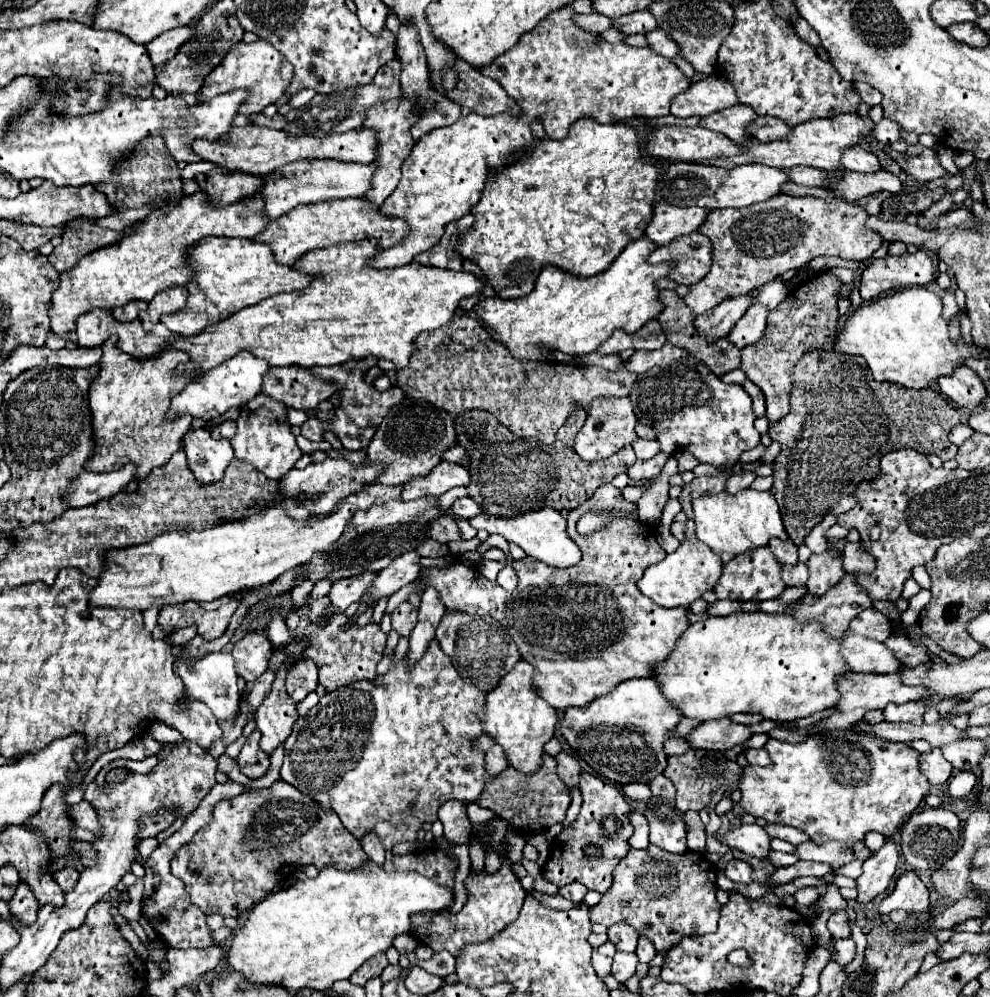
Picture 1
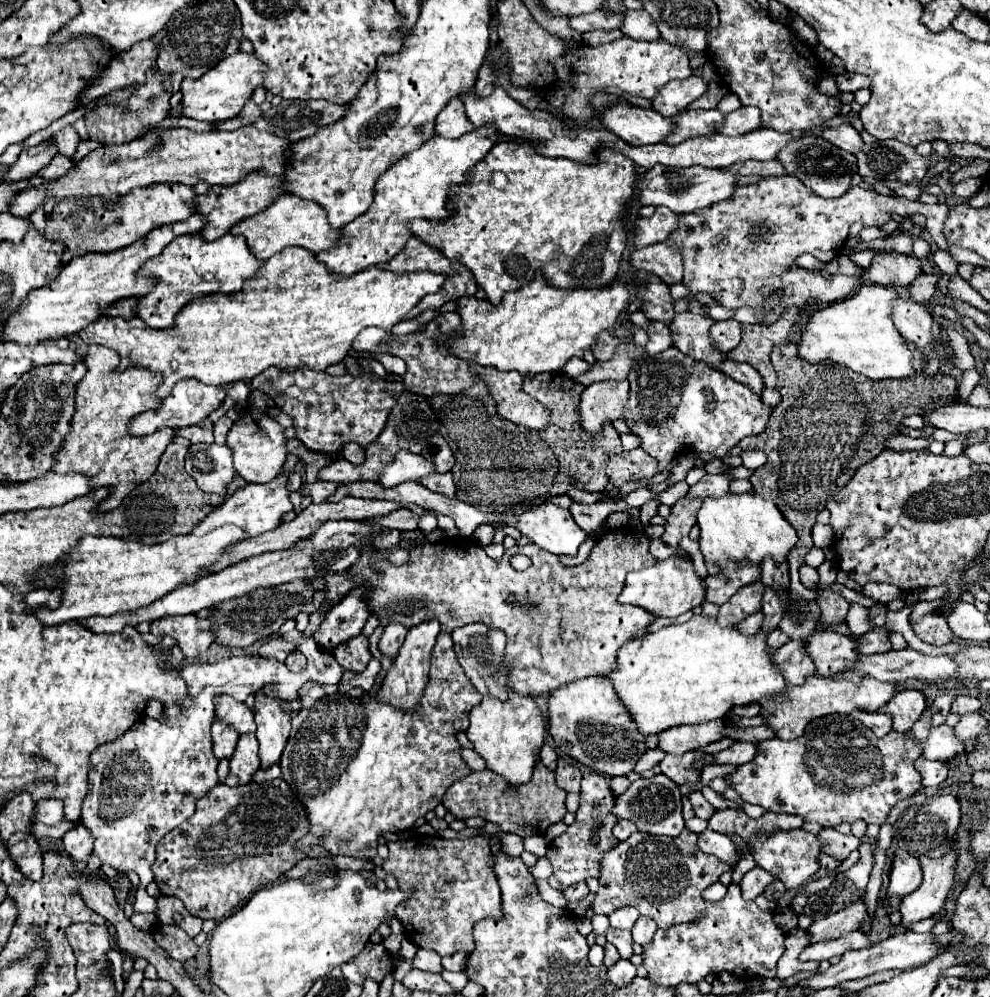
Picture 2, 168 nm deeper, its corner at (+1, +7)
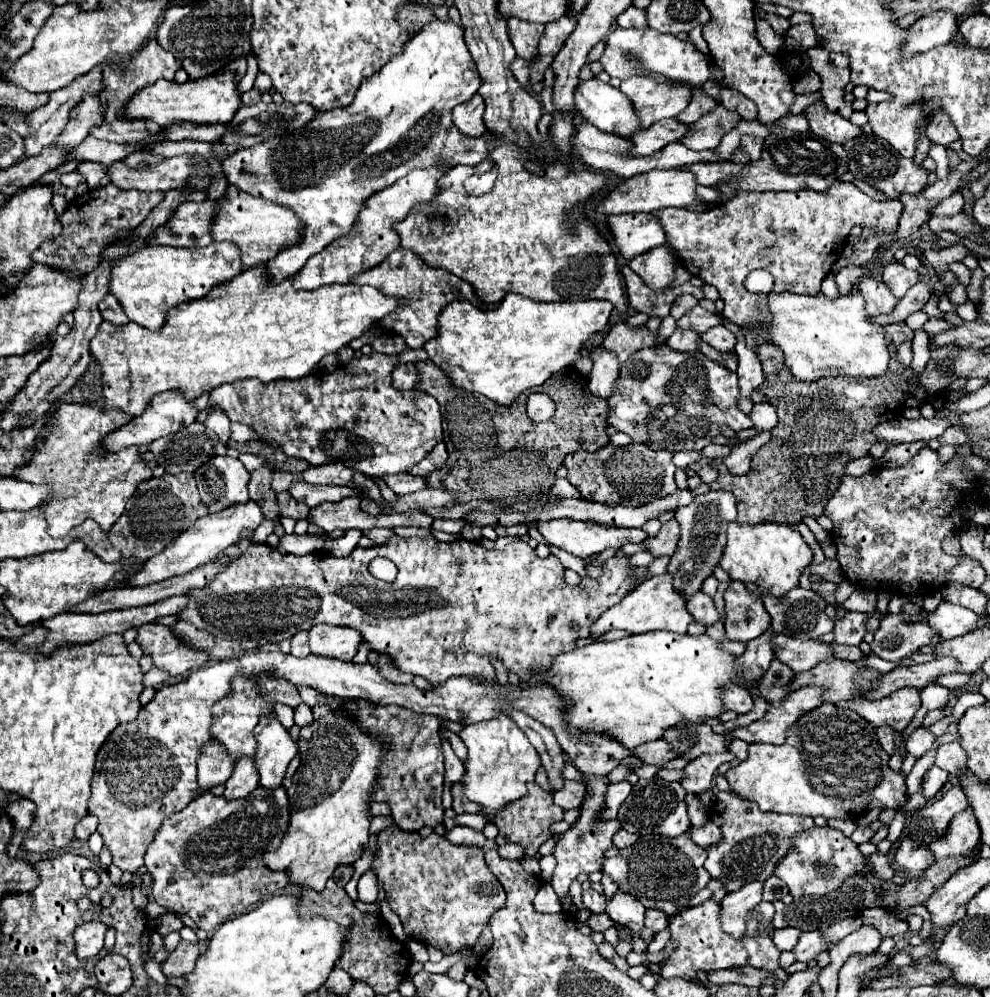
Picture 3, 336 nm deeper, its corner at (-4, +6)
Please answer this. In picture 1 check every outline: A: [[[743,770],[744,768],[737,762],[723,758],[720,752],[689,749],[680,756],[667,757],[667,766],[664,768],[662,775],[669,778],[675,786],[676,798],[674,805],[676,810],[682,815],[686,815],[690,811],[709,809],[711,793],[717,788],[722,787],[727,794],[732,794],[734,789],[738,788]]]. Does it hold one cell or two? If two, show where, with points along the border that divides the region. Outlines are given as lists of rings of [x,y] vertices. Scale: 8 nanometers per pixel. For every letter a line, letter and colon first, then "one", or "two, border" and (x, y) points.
A: one

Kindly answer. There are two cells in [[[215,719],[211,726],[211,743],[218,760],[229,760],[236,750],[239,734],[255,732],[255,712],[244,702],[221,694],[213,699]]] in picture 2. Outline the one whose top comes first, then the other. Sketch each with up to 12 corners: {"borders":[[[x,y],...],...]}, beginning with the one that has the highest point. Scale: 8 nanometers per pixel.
{"borders":[[[221,694],[213,699],[215,718],[238,734],[255,732],[255,712]],[[223,719],[211,726],[211,743],[218,760],[229,760],[239,734]]]}

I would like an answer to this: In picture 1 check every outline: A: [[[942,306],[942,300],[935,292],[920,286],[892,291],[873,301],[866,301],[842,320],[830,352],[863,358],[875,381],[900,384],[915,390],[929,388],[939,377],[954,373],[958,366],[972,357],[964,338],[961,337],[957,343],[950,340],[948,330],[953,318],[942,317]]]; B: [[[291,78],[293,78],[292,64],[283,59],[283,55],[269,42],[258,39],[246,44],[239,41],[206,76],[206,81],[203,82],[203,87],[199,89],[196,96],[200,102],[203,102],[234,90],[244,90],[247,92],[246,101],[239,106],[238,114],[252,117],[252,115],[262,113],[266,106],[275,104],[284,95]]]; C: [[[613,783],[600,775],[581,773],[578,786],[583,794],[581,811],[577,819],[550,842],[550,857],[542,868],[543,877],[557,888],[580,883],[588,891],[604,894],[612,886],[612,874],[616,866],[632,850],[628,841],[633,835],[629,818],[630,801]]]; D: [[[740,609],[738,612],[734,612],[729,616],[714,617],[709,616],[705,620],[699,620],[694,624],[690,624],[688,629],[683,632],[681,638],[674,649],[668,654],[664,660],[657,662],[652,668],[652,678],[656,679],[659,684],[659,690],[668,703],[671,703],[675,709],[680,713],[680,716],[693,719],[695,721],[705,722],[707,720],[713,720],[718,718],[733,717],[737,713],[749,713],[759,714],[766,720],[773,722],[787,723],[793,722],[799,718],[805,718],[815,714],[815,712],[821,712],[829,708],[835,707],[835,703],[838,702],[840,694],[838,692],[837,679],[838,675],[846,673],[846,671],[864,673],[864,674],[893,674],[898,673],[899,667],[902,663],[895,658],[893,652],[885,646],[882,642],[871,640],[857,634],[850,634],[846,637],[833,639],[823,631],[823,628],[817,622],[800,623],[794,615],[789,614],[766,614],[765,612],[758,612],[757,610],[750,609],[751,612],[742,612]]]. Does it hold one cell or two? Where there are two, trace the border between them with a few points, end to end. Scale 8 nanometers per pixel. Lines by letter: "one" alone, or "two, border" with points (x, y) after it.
A: one
B: one
C: one
D: two, border (843, 637), (840, 642), (839, 652), (846, 663), (847, 670)

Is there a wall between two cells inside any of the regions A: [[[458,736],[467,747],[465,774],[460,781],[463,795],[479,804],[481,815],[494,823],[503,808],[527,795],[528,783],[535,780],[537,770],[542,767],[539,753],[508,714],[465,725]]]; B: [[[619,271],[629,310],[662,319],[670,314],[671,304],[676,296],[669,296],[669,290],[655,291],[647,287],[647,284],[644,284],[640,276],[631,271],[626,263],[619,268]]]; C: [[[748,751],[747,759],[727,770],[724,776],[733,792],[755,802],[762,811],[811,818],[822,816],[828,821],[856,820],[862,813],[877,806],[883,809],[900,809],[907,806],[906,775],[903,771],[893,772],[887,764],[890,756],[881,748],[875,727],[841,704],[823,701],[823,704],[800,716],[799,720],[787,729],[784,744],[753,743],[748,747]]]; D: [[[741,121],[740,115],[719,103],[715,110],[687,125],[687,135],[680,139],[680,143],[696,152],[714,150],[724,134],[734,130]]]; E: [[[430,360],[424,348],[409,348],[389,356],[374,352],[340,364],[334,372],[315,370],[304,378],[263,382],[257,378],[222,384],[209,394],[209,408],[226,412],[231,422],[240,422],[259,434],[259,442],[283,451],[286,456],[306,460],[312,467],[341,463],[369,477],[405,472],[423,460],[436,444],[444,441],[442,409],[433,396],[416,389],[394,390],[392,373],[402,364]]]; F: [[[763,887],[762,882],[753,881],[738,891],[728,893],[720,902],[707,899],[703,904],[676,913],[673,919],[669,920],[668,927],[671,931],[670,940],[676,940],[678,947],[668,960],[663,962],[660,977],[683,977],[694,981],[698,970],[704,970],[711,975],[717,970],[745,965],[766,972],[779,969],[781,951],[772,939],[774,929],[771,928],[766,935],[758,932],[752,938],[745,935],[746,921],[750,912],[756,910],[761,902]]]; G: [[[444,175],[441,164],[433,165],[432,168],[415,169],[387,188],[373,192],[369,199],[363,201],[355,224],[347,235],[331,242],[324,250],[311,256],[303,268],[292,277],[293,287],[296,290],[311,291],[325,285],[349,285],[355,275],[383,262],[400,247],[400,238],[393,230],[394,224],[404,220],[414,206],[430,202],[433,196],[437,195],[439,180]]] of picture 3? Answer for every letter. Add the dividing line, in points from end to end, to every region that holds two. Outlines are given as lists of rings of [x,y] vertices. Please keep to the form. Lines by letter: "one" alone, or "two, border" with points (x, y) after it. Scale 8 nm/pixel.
A: one
B: one
C: one
D: one
E: one
F: two, border (718, 902), (720, 927), (728, 935), (735, 938), (742, 938), (745, 935)
G: one

